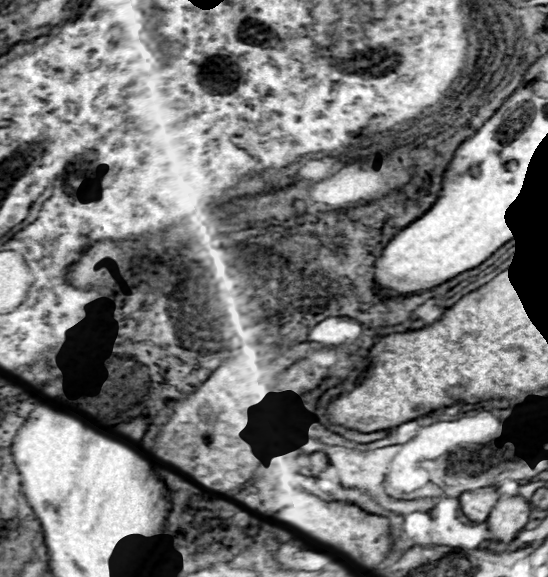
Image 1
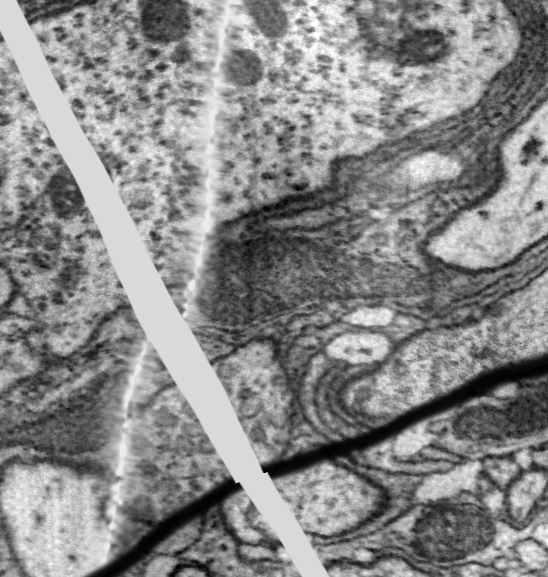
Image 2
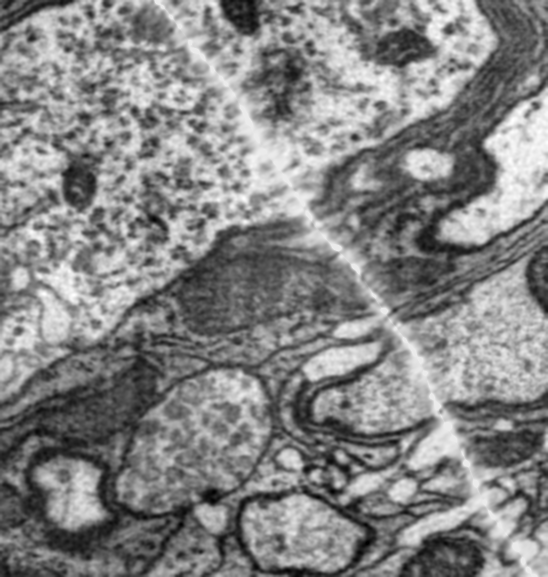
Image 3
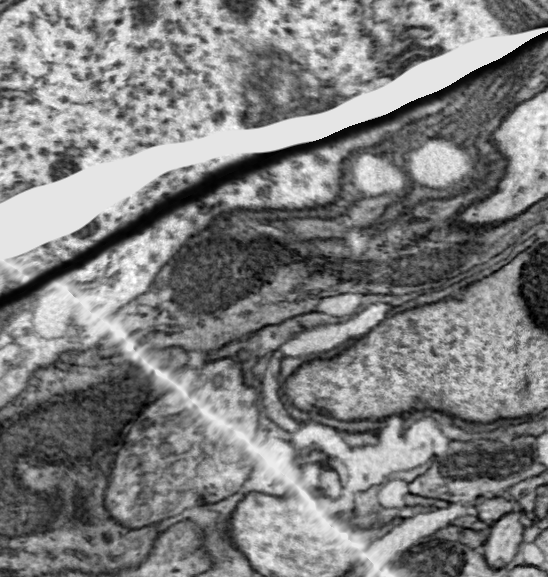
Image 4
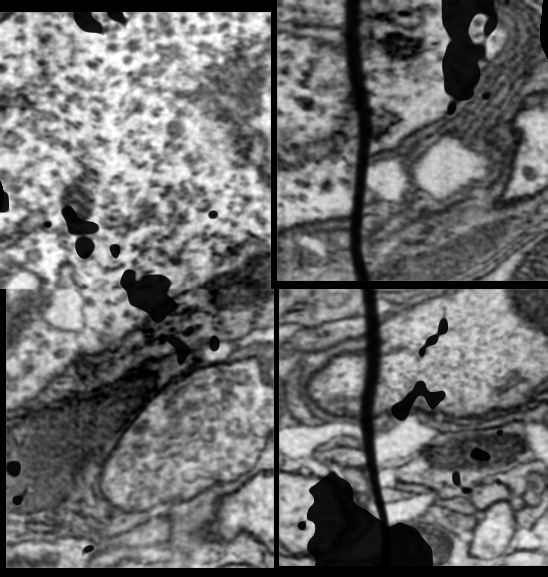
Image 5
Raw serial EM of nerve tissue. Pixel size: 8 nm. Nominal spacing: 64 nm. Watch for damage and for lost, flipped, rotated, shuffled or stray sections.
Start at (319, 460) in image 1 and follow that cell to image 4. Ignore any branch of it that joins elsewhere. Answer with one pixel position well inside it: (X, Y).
(330, 482)

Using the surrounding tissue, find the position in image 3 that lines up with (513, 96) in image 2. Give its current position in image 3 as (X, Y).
(483, 96)

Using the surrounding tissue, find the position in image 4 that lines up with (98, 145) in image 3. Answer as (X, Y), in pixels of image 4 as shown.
(92, 134)

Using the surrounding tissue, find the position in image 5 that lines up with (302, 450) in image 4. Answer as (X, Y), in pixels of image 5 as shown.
(327, 440)

